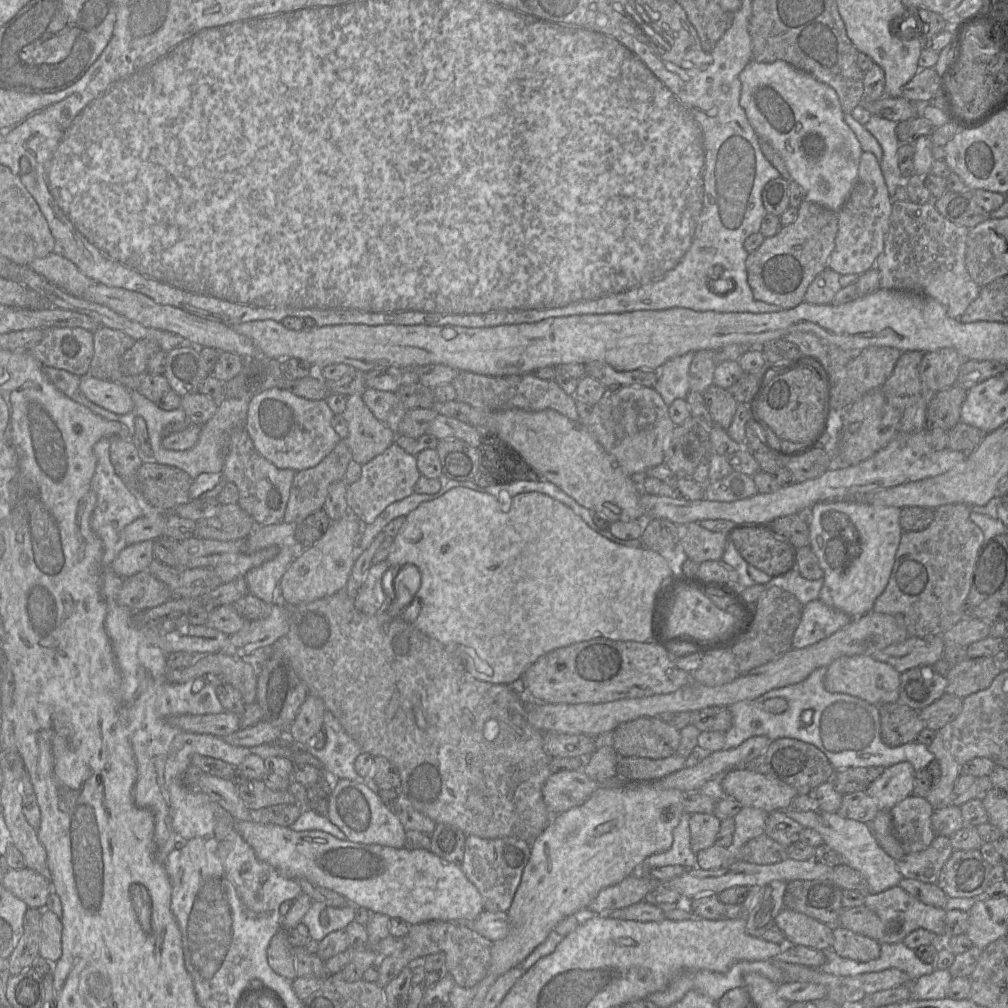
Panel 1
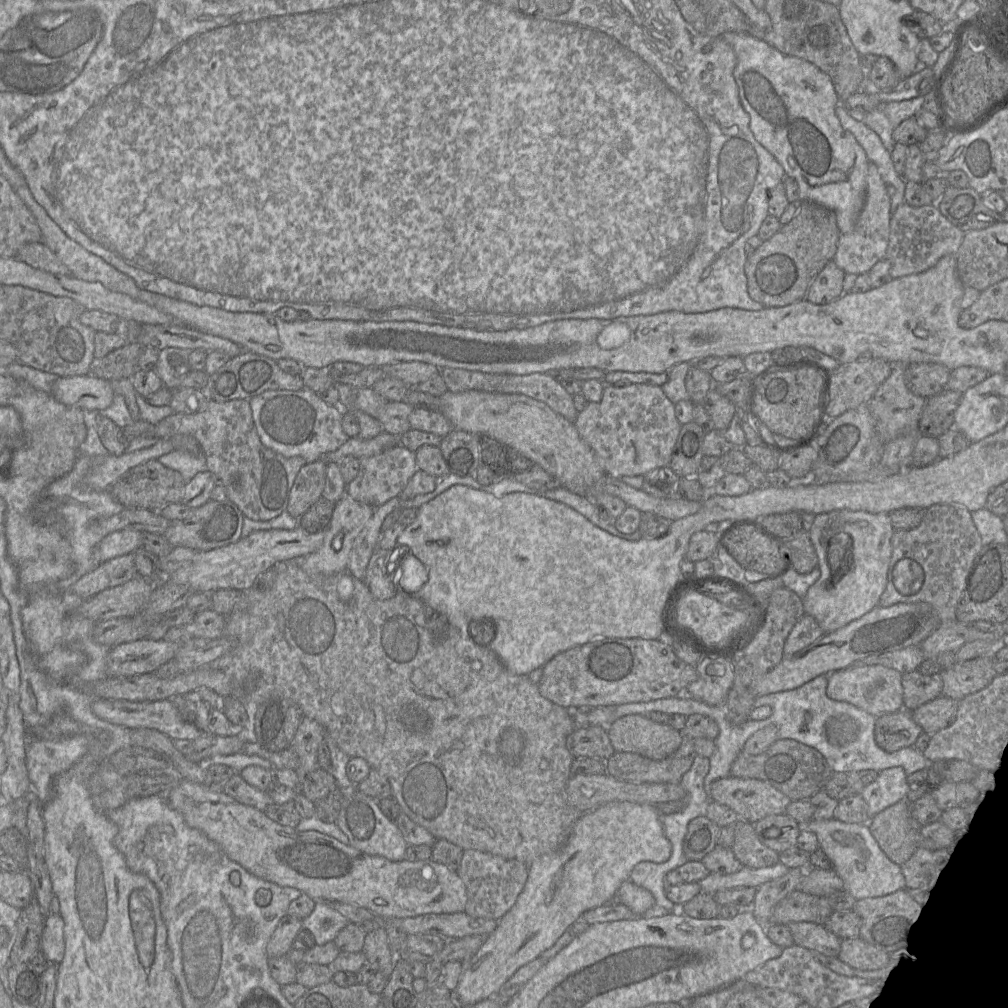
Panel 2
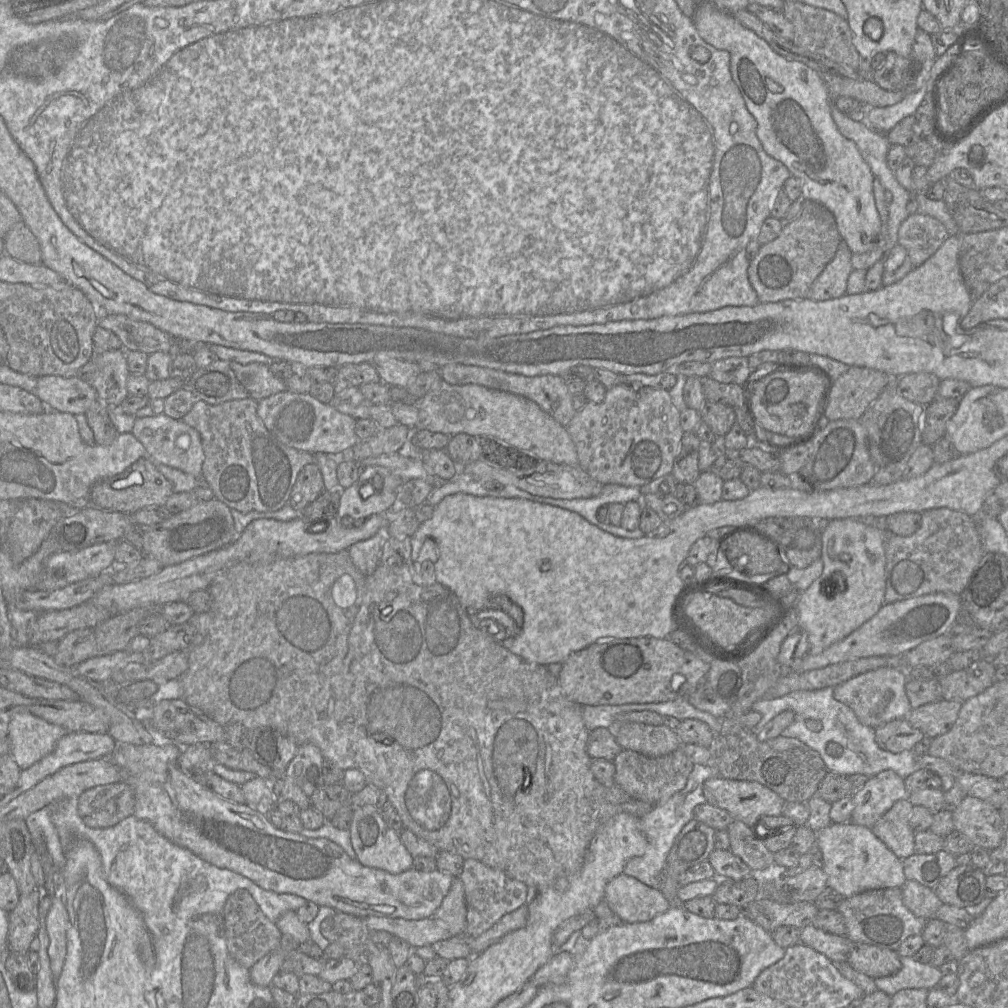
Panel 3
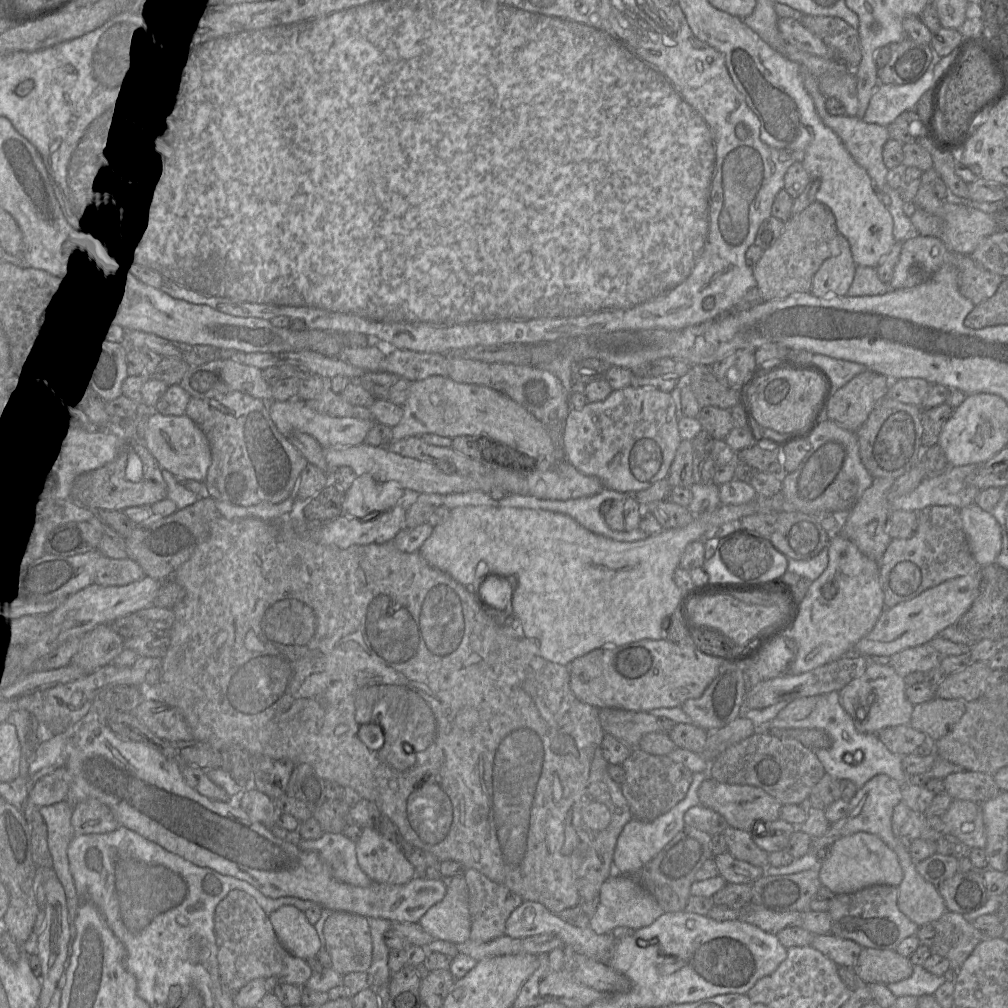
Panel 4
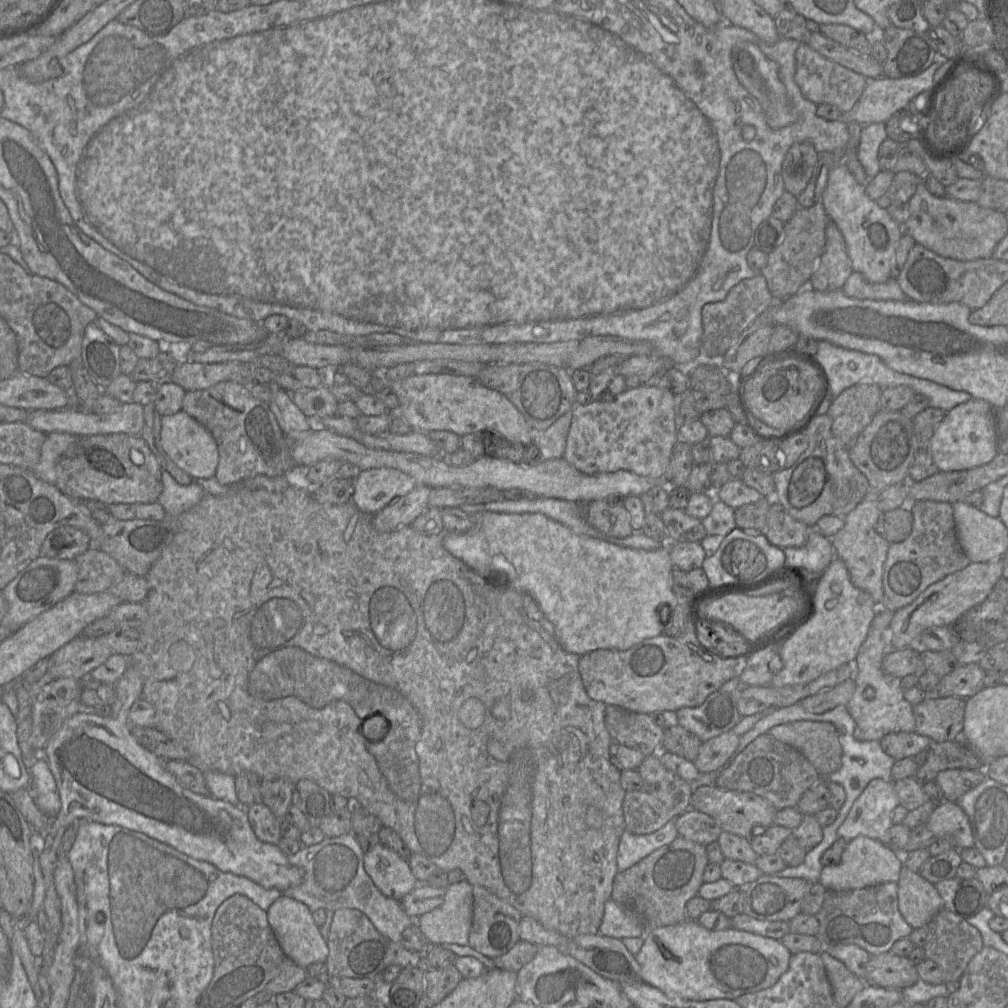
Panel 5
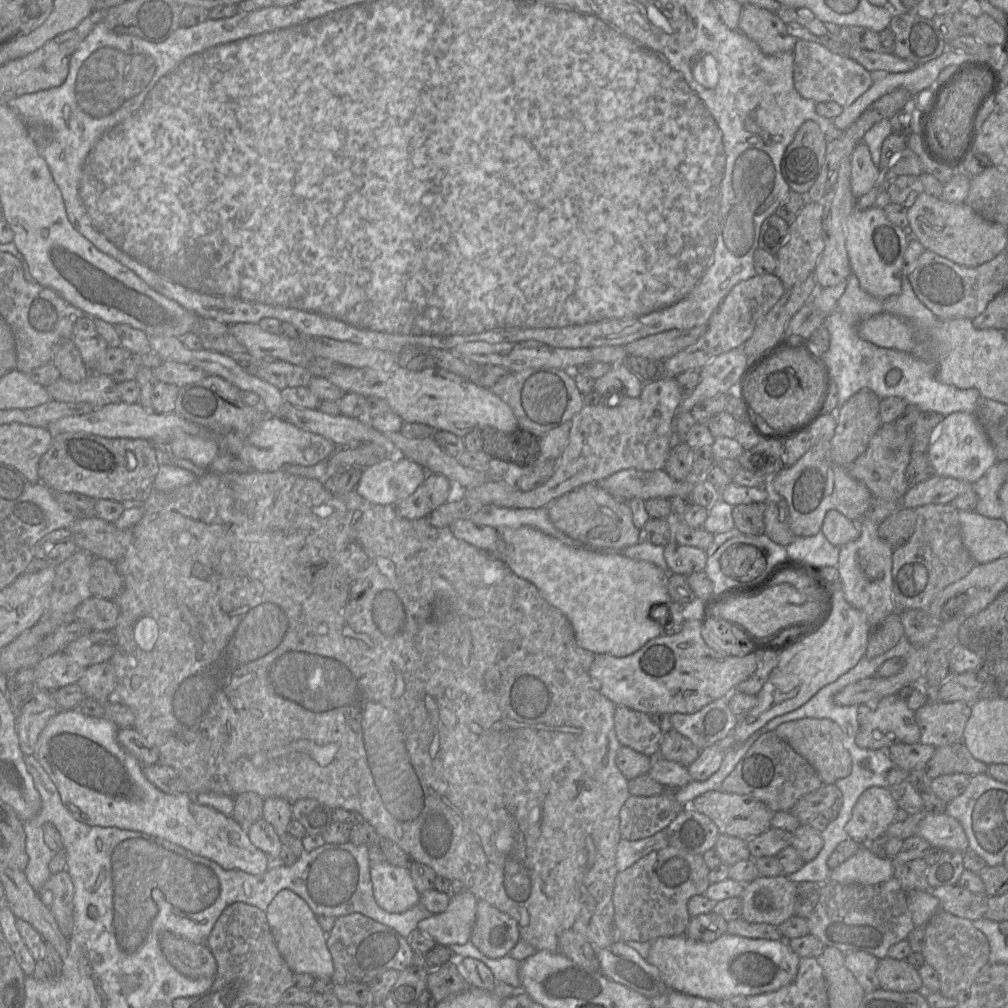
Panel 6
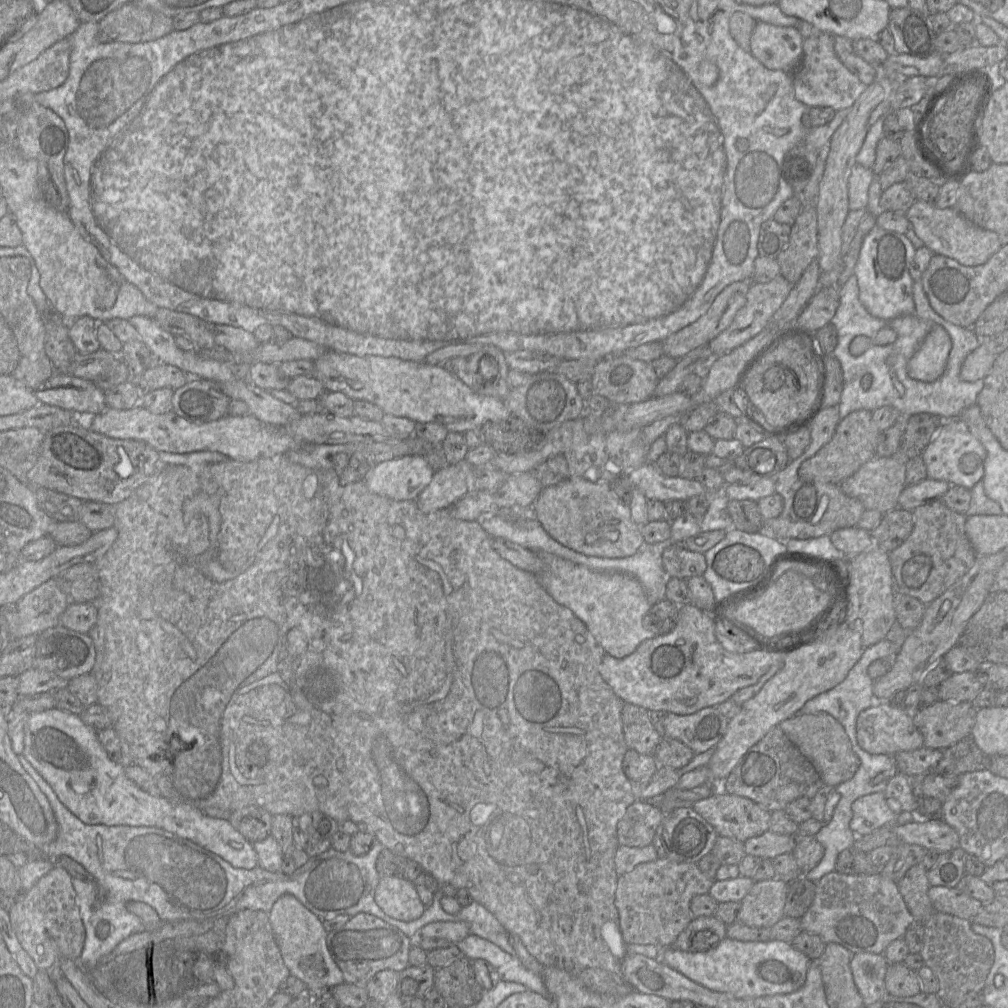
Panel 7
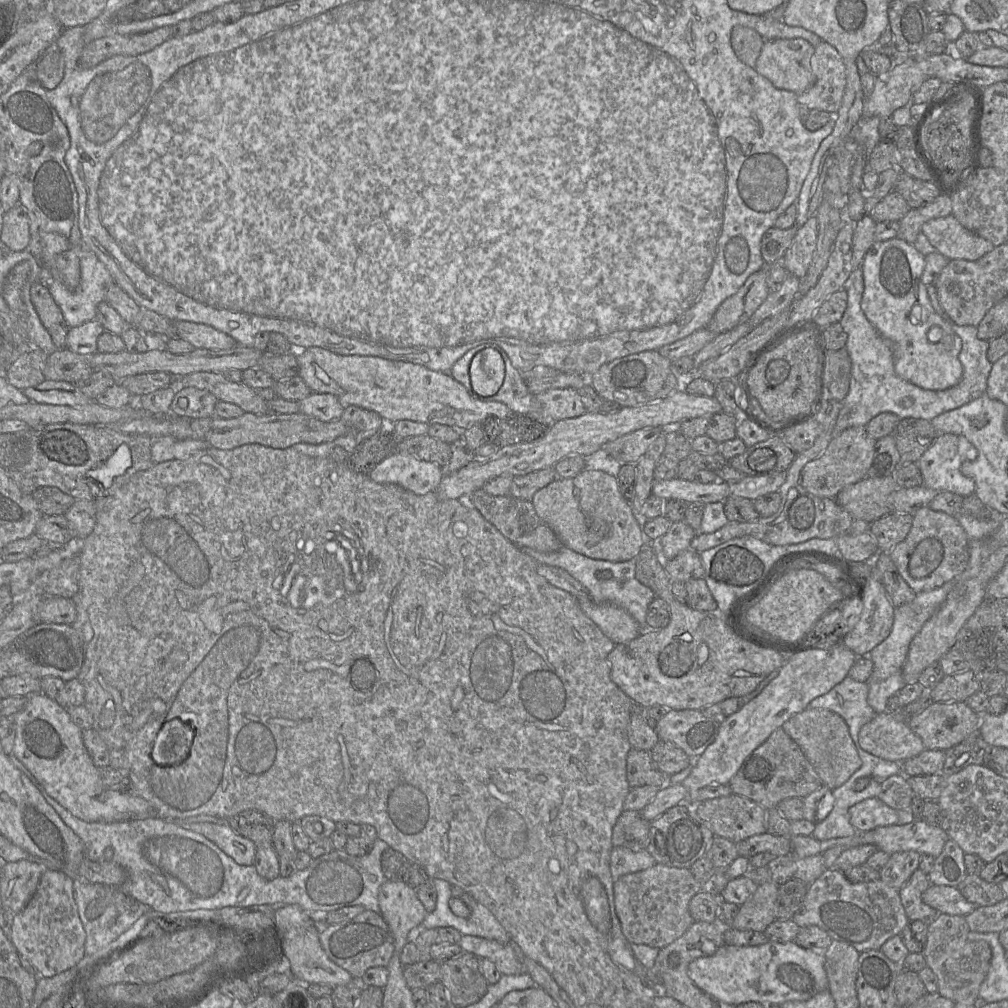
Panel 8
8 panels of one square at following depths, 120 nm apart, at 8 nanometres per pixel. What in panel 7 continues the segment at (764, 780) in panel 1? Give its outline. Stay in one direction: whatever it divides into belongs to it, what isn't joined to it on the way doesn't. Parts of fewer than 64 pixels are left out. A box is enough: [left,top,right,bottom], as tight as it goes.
[693,789,771,843]

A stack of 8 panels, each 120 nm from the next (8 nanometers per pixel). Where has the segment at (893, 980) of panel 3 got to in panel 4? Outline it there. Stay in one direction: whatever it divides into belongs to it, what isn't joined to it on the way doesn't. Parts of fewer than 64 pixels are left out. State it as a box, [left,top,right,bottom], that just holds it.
[887,965,945,996]

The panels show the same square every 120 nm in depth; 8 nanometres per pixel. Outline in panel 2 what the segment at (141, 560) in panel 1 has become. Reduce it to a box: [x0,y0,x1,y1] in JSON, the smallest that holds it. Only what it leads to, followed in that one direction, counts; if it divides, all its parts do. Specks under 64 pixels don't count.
[69,553,137,600]

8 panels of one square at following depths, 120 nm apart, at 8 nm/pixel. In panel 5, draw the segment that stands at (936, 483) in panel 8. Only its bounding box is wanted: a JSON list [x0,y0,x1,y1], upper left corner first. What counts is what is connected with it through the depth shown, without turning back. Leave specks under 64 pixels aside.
[928,398,999,472]

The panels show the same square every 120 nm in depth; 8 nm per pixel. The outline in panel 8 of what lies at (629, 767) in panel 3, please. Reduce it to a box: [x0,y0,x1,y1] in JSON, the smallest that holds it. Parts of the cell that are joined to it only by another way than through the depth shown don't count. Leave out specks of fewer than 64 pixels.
[612,811,650,851]

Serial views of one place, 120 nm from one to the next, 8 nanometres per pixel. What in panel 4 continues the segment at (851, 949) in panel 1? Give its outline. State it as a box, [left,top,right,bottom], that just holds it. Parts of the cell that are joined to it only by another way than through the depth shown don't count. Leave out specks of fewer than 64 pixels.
[853,947,913,985]

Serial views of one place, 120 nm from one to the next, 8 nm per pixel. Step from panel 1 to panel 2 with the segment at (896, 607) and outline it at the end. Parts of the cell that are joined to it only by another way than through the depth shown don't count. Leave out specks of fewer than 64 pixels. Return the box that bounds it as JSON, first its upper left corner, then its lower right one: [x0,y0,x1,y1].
[878,505,983,623]

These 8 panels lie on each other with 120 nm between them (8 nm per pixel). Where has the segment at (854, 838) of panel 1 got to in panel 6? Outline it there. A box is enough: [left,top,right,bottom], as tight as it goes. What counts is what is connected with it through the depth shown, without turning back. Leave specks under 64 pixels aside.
[829,844,896,884]

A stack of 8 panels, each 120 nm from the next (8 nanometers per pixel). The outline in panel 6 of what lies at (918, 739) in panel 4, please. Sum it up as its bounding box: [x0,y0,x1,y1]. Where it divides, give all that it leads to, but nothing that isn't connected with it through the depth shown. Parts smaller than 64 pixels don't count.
[887,742,936,772]

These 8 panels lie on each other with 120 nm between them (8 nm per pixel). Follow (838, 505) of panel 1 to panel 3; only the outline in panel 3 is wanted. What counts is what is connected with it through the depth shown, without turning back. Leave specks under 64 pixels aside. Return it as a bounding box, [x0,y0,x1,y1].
[795,518,886,655]

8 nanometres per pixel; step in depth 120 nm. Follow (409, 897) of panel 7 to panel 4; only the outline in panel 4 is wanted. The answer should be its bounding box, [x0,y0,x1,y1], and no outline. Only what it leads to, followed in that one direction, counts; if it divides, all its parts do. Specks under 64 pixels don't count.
[356,828,416,884]

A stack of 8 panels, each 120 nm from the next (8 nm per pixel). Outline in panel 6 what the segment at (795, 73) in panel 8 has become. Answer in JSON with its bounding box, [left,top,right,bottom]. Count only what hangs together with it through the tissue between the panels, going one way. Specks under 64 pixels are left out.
[738,4,797,56]

